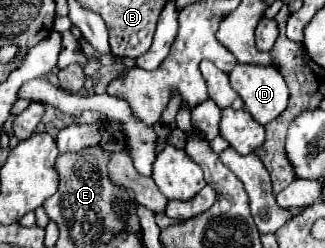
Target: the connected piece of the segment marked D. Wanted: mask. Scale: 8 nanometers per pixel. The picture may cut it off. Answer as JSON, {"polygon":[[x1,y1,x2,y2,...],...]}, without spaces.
{"polygon":[[238,64,230,72,230,84,244,100,244,110,260,124,278,118,288,104,288,86,274,66]]}

